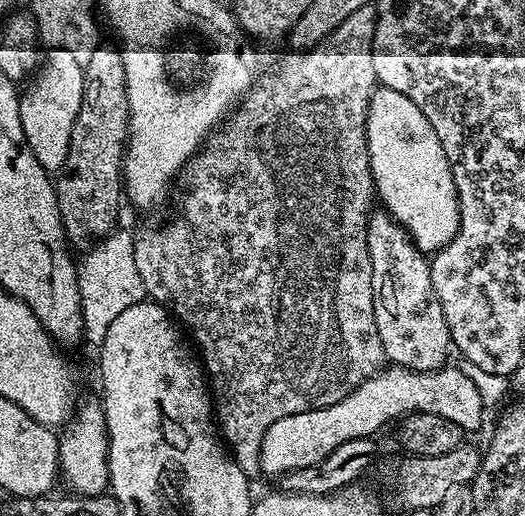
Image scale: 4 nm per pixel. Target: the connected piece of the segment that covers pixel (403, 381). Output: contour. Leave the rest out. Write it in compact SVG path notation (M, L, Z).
M389 364L387 368L381 368L373 373L370 379L366 379L354 391L350 391L350 395L346 395L341 401L330 407L311 409L298 415L286 415L286 419L278 419L278 423L274 423L274 427L270 427L270 431L266 431L266 435L262 439L261 474L283 475L290 469L305 469L311 465L317 465L326 459L326 455L330 455L338 447L342 447L342 443L359 437L372 437L387 421L394 420L393 422L395 422L397 419L417 411L442 415L442 419L450 419L450 423L454 423L462 431L476 429L483 423L486 406L482 395L479 394L474 381L457 367L451 367L451 369L441 367L435 371L417 371L402 365Z

